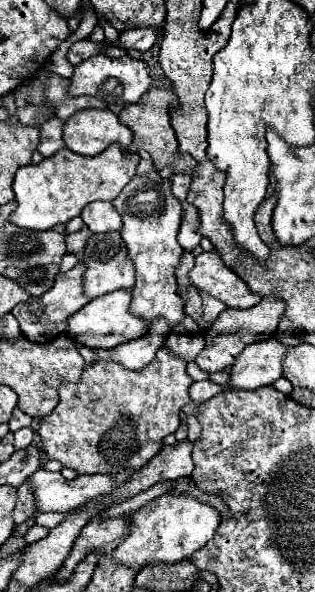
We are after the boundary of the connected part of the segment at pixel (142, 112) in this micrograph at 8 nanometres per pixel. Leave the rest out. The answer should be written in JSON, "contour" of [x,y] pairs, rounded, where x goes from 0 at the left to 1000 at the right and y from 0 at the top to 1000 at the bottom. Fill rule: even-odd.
{"contour":[[[473,150],[441,174],[403,177],[378,191],[378,204],[422,221],[422,242],[403,248],[403,255],[416,255],[416,258],[467,255],[486,265],[486,275],[492,275],[492,282],[505,289],[524,285],[524,282],[549,282],[556,292],[587,292],[587,296],[613,299],[625,275],[619,275],[619,269],[587,265],[587,262],[568,258],[568,238],[556,231],[556,221],[543,215],[543,198],[537,198],[543,171],[549,171],[549,157],[543,154]]]}

